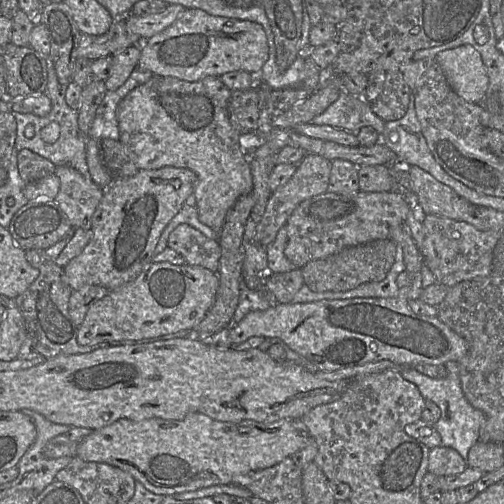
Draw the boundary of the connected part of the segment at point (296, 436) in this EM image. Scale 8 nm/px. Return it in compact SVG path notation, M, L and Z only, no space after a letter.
M191 412L181 420L149 418L140 421L134 421L127 418L120 418L112 424L104 426L100 429L93 429L92 432L79 443L76 448L75 455L85 461L102 462L117 466L122 470L130 473L135 480L141 482L148 490L153 493L161 495L173 495L185 491L192 491L204 487L209 487L212 485L233 485L235 482L239 481L240 478L246 476L252 471L271 467L282 461L284 458L292 456L298 450L307 445L307 440L310 439L310 437L312 436L309 432L308 434L300 434L297 428L293 425L293 419L282 418L274 422L258 422L255 420L246 419L239 422L229 422L213 419L203 413Z

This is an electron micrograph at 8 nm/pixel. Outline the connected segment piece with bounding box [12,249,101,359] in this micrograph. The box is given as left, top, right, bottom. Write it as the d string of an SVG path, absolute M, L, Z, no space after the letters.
M27 250L25 256L27 262L39 271L39 275L12 303L23 316L27 336L32 339L37 353L48 359L59 354L84 354L94 351L95 346L100 345L101 342L86 346L77 342L78 327L74 325L68 312L72 289L64 281L62 267L47 257L44 250Z

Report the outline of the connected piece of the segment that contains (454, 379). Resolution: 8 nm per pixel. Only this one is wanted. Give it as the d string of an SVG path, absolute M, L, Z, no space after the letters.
M449 361L444 366L447 375L442 379L431 378L419 373L412 366L404 366L401 375L404 379L415 384L425 399L433 401L440 408L441 417L435 424L435 428L441 436L442 446L455 449L465 461L468 461L470 449L479 442L485 415L481 410L473 407L465 397L461 386L458 362Z

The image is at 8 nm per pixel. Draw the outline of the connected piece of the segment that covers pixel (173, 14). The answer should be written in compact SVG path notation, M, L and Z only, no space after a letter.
M169 4L163 11L147 16L126 15L128 33L139 36L140 41L147 41L152 36L168 28L185 11L182 5Z

